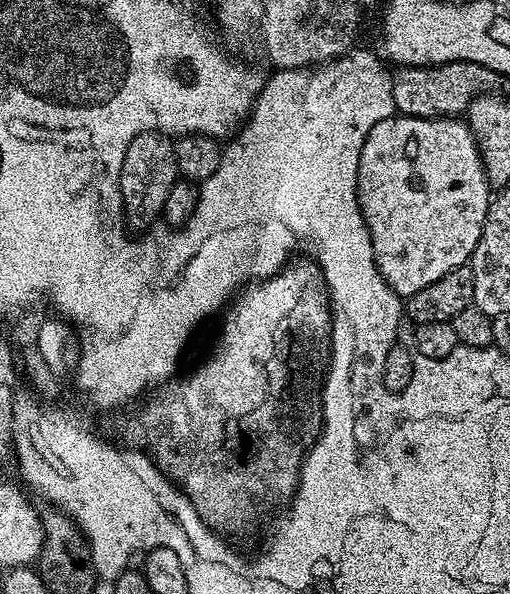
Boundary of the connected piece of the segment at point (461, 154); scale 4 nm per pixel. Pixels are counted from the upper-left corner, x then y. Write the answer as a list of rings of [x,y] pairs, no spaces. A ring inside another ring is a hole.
[[[393,116],[380,121],[372,128],[364,140],[363,151],[360,152],[358,174],[358,198],[362,209],[366,227],[372,240],[374,259],[378,265],[378,271],[388,288],[396,292],[399,298],[405,300],[412,297],[420,288],[428,288],[428,284],[436,284],[440,276],[444,276],[452,268],[460,268],[469,263],[472,247],[478,242],[480,232],[484,228],[486,213],[490,210],[492,201],[492,187],[486,179],[486,173],[482,167],[482,157],[478,151],[476,140],[472,136],[469,125],[461,117],[452,118],[408,118],[405,116]]]

